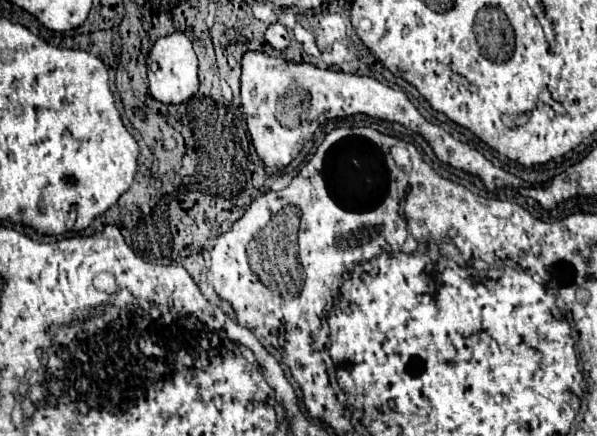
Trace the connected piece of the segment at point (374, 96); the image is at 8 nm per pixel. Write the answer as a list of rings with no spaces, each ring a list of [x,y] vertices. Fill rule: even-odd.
[[[246,52],[242,56],[240,98],[242,98],[242,110],[246,114],[246,124],[252,134],[254,148],[260,160],[274,168],[286,168],[298,156],[302,144],[312,140],[316,128],[324,124],[324,120],[368,114],[380,120],[398,122],[422,134],[440,162],[480,176],[486,188],[496,188],[496,180],[500,180],[504,174],[476,148],[452,138],[444,128],[430,124],[426,118],[422,118],[402,90],[394,90],[368,76],[320,70],[308,62],[288,62],[284,58],[270,56],[264,52]],[[306,90],[310,94],[308,116],[306,116]]]

